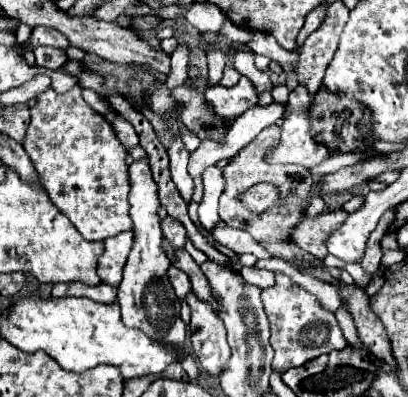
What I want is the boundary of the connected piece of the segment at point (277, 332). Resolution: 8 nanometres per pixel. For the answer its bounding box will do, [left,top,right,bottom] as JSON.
[261,276,347,372]

